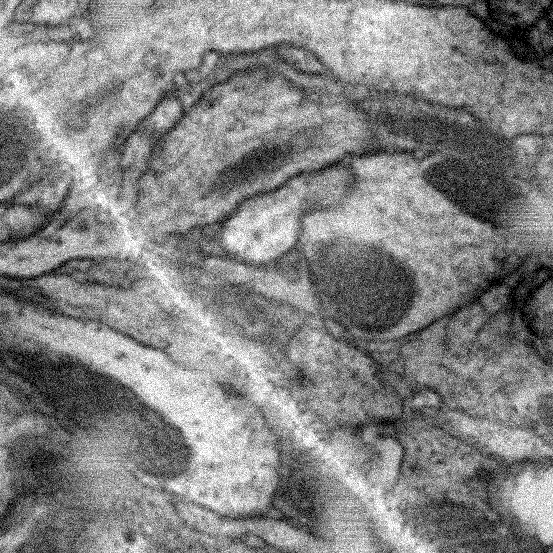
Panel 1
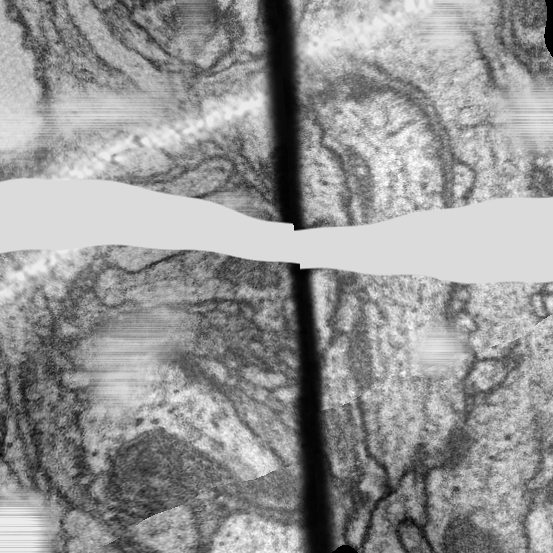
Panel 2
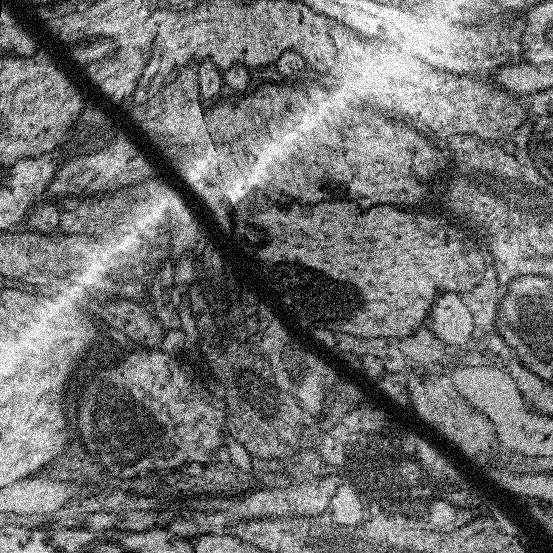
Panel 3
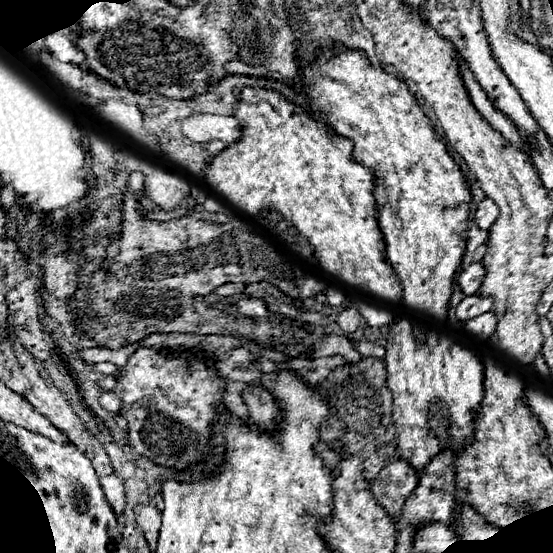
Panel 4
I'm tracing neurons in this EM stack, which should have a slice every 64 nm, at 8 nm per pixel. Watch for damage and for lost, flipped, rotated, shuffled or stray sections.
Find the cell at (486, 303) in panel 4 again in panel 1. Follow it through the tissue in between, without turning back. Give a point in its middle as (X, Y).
(167, 112)

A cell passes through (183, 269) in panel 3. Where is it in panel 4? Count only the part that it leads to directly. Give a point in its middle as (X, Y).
(333, 345)

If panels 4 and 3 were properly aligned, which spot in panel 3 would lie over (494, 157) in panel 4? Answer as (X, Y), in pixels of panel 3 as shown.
(327, 45)

